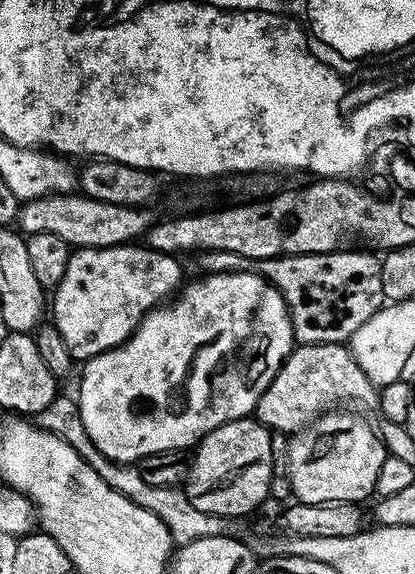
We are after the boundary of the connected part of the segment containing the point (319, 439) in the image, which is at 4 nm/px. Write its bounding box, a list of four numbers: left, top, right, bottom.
[288,411,388,505]

